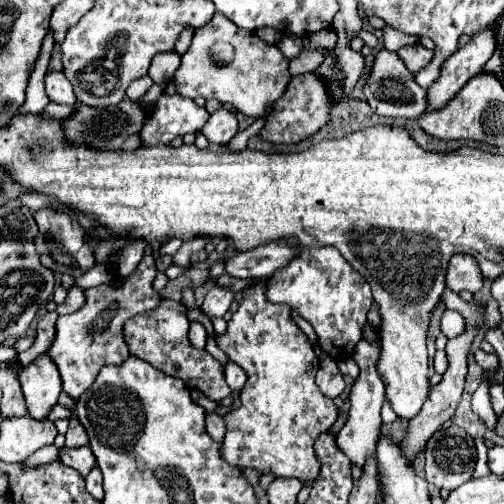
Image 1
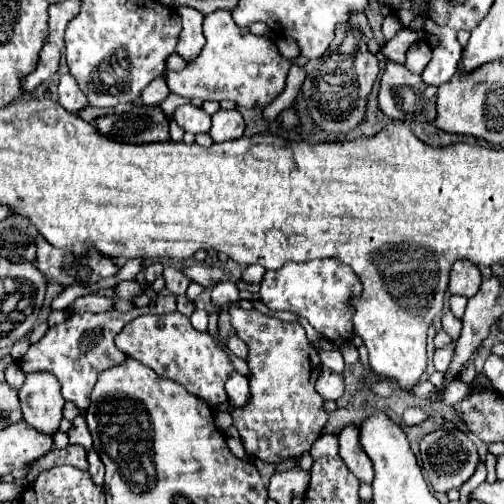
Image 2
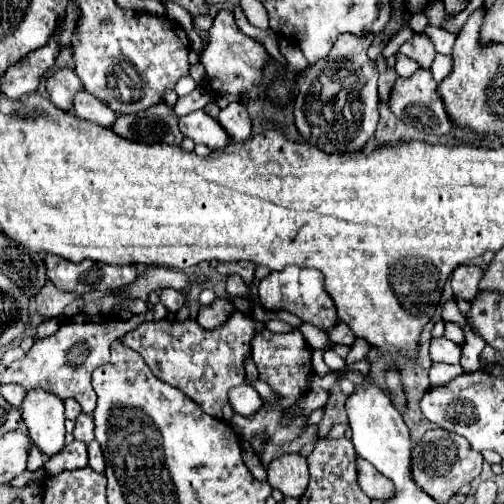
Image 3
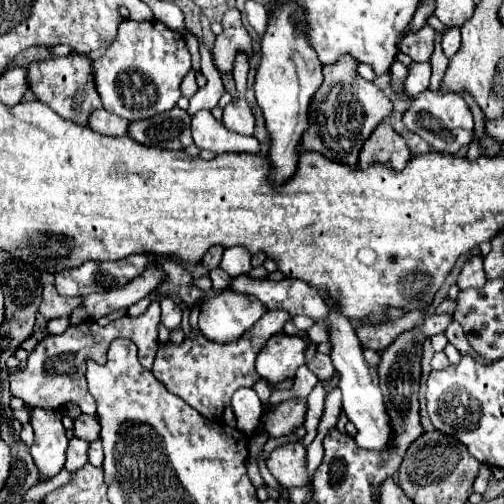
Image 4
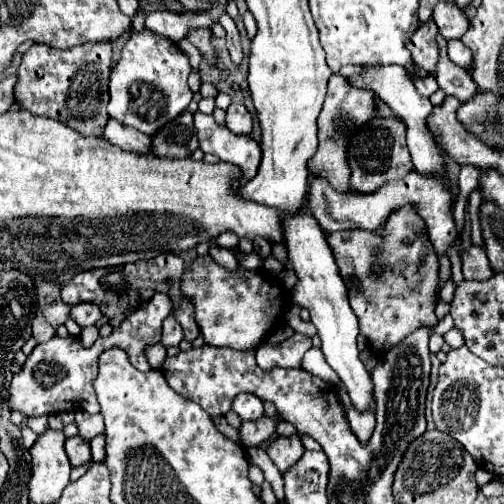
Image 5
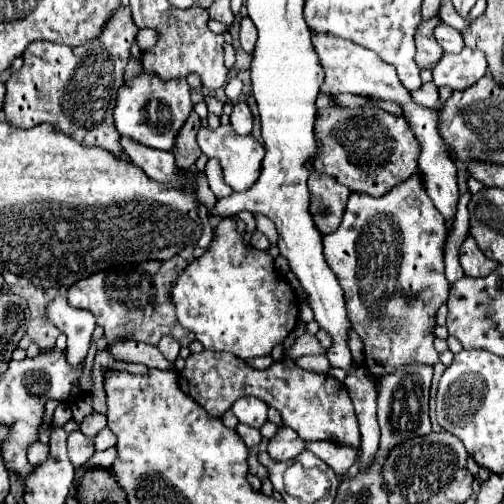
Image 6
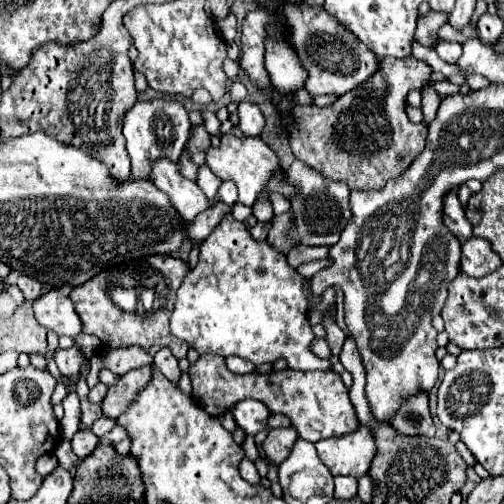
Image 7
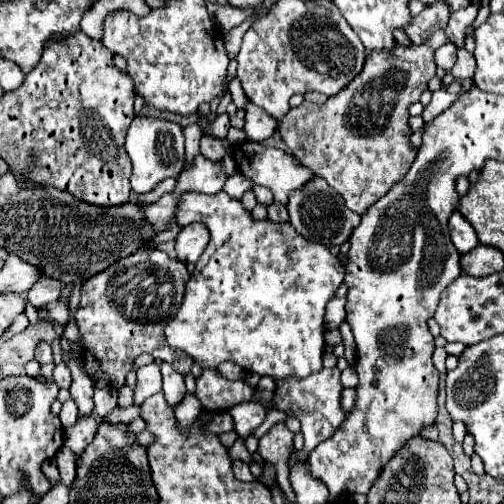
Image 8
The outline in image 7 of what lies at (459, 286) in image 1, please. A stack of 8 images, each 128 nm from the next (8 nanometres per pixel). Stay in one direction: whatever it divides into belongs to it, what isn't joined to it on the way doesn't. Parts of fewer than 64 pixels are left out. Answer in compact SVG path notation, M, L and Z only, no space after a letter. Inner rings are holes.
M468 238L468 242L462 244L462 258L460 258L462 272L466 272L472 278L482 278L486 274L492 274L492 270L502 266L500 256L490 248L490 242L484 238Z

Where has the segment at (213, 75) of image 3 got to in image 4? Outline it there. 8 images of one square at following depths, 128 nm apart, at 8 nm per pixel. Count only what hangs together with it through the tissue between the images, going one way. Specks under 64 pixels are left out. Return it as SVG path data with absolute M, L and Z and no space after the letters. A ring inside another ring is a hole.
M230 8L222 18L222 34L216 36L212 46L212 60L220 74L230 74L234 70L234 58L244 52L252 58L252 38L248 36L238 8Z

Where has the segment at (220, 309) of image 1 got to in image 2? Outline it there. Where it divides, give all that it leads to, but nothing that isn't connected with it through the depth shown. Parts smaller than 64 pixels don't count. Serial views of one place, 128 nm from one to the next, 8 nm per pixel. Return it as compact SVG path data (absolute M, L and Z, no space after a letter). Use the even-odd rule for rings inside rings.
M218 282L212 288L210 302L218 308L224 304L230 304L230 302L238 302L238 300L240 300L240 294L238 294L238 286L234 282Z

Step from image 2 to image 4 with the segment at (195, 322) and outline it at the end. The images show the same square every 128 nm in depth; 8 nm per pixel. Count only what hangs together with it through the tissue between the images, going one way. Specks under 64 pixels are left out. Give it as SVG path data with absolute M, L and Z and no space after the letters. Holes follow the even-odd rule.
M226 288L216 298L204 298L198 328L208 340L230 342L240 338L264 312L266 308L258 298Z

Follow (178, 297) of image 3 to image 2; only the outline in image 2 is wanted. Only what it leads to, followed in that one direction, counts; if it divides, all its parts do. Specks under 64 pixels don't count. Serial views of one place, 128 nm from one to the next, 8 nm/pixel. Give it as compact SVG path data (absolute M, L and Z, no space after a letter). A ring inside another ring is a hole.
M172 266L164 268L164 280L166 280L166 288L176 296L186 294L186 288L190 284L188 276L184 276L180 268L172 268Z

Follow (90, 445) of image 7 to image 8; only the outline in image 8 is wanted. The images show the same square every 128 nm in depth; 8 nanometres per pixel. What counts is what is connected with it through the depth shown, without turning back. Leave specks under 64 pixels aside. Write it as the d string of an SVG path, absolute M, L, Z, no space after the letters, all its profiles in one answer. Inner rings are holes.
M80 416L78 422L64 430L64 444L76 454L80 456L84 452L84 448L94 440L98 430L98 420L92 416Z

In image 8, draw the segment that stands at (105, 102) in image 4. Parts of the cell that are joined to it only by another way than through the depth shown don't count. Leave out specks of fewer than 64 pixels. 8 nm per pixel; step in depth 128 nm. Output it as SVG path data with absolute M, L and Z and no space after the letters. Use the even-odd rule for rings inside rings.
M136 116L130 124L126 144L124 144L130 160L132 160L132 190L136 194L150 192L158 182L164 178L176 176L182 166L184 166L184 134L182 126L162 120L162 118L152 118L152 116Z

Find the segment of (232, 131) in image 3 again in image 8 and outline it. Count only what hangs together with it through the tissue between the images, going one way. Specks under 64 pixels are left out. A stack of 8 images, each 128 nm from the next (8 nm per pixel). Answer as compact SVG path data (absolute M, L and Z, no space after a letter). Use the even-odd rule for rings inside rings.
M246 102L244 106L244 132L250 140L254 142L264 142L266 138L270 138L276 130L276 120L272 120L272 116L268 116L268 112L264 112L262 108L258 108L256 104Z

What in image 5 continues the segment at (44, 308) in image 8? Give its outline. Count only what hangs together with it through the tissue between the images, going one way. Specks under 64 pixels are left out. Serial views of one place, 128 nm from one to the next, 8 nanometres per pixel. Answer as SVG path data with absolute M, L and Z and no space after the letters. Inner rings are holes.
M76 304L76 306L72 306L72 312L70 312L70 316L82 326L82 328L86 328L86 326L94 326L104 314L100 312L100 306L98 304Z

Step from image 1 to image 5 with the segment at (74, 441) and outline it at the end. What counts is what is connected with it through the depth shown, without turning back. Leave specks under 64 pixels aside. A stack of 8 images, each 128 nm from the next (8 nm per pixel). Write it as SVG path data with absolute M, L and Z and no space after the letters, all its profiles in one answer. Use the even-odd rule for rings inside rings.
M77 410L75 422L78 426L78 434L86 440L92 440L92 438L104 434L104 418L101 413L91 415L84 410Z

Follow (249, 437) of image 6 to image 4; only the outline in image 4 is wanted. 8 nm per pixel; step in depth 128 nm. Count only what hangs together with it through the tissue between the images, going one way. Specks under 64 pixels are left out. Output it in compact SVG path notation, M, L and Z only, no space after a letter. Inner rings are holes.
M294 398L278 404L270 412L264 414L262 422L270 438L276 436L288 436L292 434L298 426L304 424L304 416L308 410L308 402L304 398Z

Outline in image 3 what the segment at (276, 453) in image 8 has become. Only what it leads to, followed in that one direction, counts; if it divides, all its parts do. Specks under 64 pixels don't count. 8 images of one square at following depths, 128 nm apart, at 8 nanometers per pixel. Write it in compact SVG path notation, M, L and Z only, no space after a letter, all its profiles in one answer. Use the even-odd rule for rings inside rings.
M282 454L268 468L268 484L284 496L300 498L308 486L308 464L300 454Z

